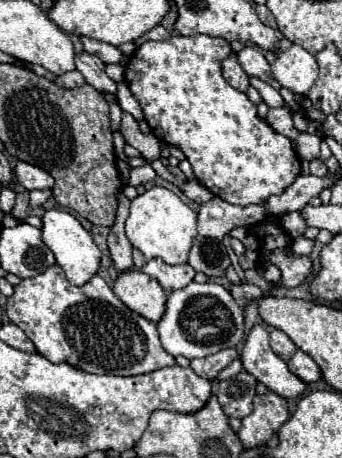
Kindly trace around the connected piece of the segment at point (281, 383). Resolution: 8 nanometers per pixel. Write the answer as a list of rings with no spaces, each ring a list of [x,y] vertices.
[[[263,325],[251,327],[241,351],[241,363],[259,383],[285,399],[303,395],[307,389],[307,385],[287,369],[287,363],[271,351],[269,331]]]

